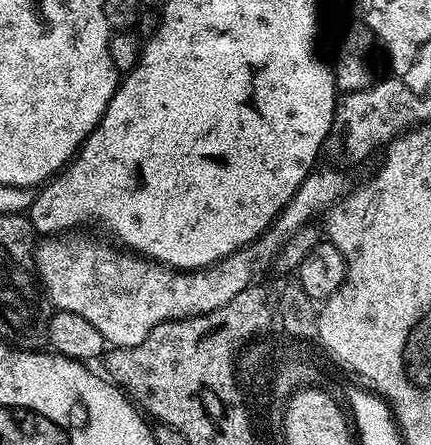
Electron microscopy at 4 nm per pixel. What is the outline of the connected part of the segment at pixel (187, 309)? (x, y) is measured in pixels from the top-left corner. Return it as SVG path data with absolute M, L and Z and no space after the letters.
M319 165L310 171L309 176L296 188L292 200L283 208L281 214L275 218L274 223L260 235L260 237L244 250L237 250L220 260L215 266L206 266L203 270L175 270L172 266L163 266L161 262L152 262L134 252L127 252L113 245L105 246L94 238L70 238L74 236L46 236L35 245L34 268L38 271L38 281L44 291L45 297L50 298L49 305L59 310L76 312L76 316L84 316L91 324L100 328L100 336L106 338L111 347L121 348L140 344L162 322L172 318L191 318L194 314L212 312L216 308L226 306L240 292L244 292L255 281L254 273L257 270L271 269L272 263L277 259L280 248L300 228L311 225L315 220L321 219L326 211L330 210L348 193L346 178L338 170L330 166Z

